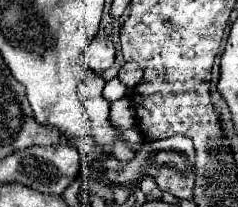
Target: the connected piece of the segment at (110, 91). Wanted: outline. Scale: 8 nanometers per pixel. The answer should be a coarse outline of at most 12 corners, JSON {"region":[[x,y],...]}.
{"region":[[118,78],[106,82],[104,98],[116,102],[126,96],[126,86]]}

